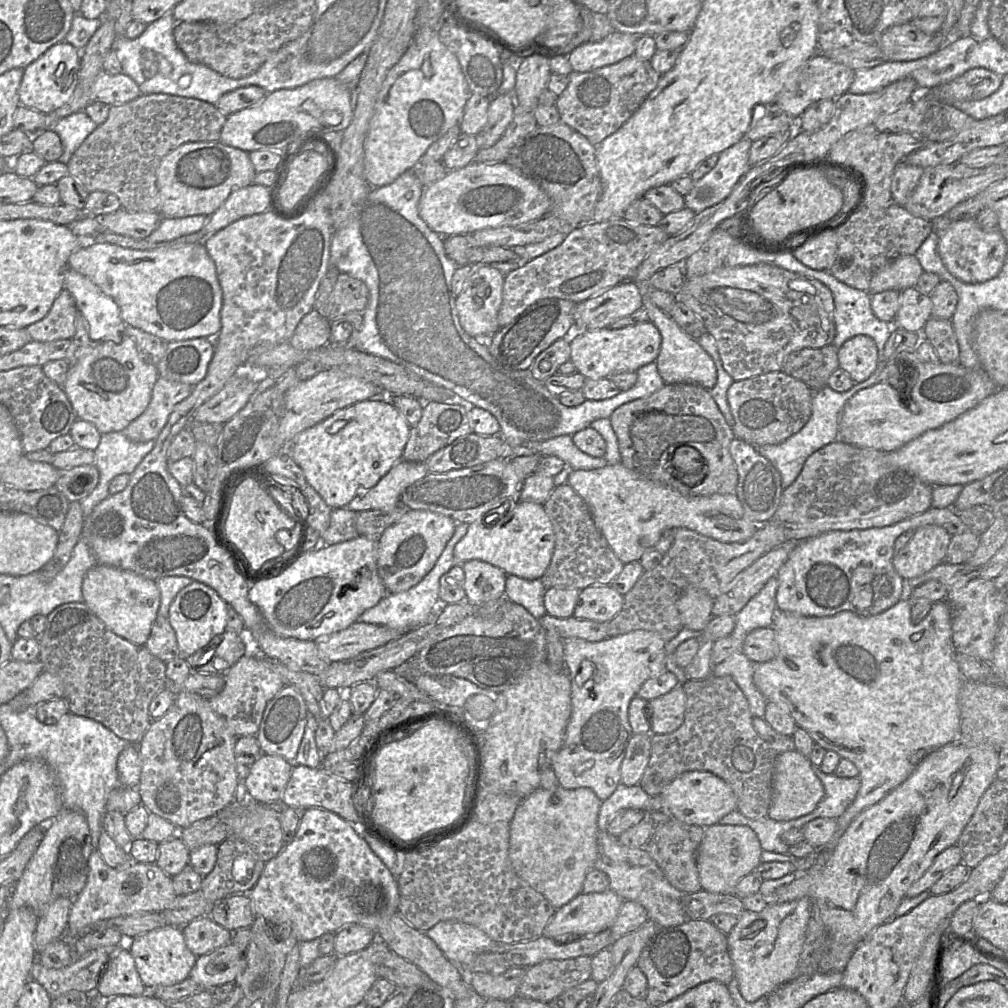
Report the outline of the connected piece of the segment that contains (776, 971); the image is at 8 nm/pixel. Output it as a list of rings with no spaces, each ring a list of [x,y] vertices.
[[[803,897],[791,902],[771,901],[759,913],[744,910],[741,914],[727,940],[735,979],[746,1001],[756,1002],[769,996],[796,975],[811,907],[811,899]]]

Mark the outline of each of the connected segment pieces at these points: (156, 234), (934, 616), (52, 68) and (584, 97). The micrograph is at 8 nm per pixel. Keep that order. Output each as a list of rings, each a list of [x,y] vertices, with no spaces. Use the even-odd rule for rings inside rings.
[[[192,215],[182,218],[163,218],[159,227],[146,240],[152,243],[168,242],[181,236],[200,231],[207,221],[204,215]]]
[[[907,598],[901,599],[887,611],[874,616],[859,616],[853,612],[842,611],[829,617],[808,617],[791,612],[776,611],[772,628],[775,631],[779,652],[772,660],[755,665],[754,684],[763,694],[767,702],[774,702],[784,707],[792,716],[797,726],[806,730],[814,742],[818,743],[825,750],[834,751],[841,758],[850,760],[859,771],[859,791],[845,812],[836,819],[837,831],[833,840],[824,848],[819,849],[817,859],[812,868],[806,872],[807,875],[820,872],[830,858],[831,852],[837,845],[838,840],[860,812],[878,803],[890,791],[904,782],[928,754],[947,744],[958,742],[959,740],[961,726],[959,692],[964,678],[961,674],[956,659],[956,651],[952,642],[950,606],[946,600],[933,603],[929,614],[917,624],[911,621],[911,608],[912,601]]]
[[[65,41],[53,45],[24,69],[18,89],[20,104],[45,115],[62,107],[70,101],[79,84],[80,64],[81,51]]]
[[[633,54],[617,63],[589,72],[572,71],[568,76],[569,83],[556,102],[560,121],[597,146],[634,114],[657,87],[661,75],[652,68],[649,61],[642,61]]]

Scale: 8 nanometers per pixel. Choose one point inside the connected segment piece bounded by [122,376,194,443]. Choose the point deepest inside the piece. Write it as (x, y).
(166, 394)

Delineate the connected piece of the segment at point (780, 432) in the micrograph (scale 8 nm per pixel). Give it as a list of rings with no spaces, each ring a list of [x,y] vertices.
[[[783,371],[733,381],[727,390],[735,438],[755,447],[776,445],[800,431],[811,416],[812,389]]]

